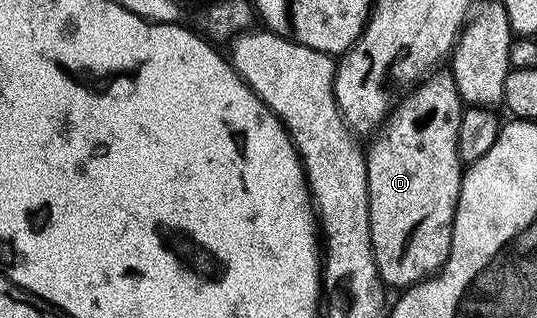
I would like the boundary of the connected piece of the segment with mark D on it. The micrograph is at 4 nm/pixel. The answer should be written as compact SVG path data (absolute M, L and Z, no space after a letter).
M433 71L397 100L388 120L371 138L372 146L367 146L372 250L380 280L385 286L392 288L393 285L396 291L403 291L432 276L443 267L450 255L452 220L456 214L462 176L462 162L458 155L458 123L465 108L451 72Z

